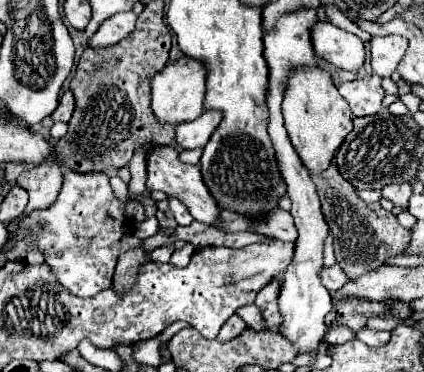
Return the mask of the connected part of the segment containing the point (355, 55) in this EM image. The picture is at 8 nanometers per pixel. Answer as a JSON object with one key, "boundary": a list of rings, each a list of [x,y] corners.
{"boundary":[[[317,20],[311,32],[315,54],[343,70],[359,70],[365,60],[365,48],[361,38],[337,28],[331,22]]]}

